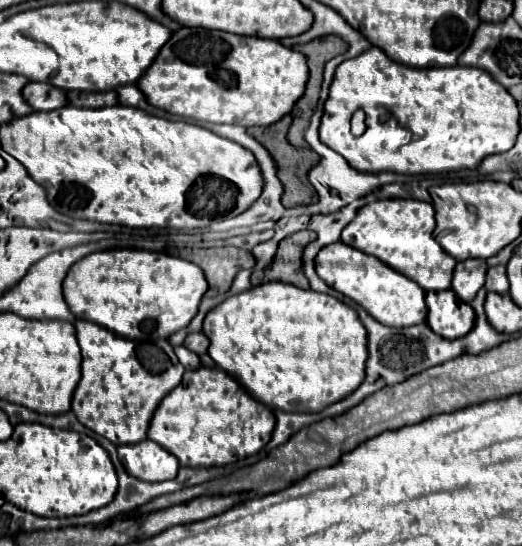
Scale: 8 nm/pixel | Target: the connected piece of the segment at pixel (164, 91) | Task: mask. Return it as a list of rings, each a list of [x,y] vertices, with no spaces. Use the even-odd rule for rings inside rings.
[[[181,27],[179,31],[171,33],[169,41],[159,49],[151,67],[137,81],[137,87],[143,91],[145,99],[153,107],[173,115],[209,123],[267,127],[277,123],[283,115],[287,115],[293,109],[293,105],[305,91],[307,75],[309,73],[305,57],[297,51],[283,47],[279,41],[243,37],[203,27]]]

